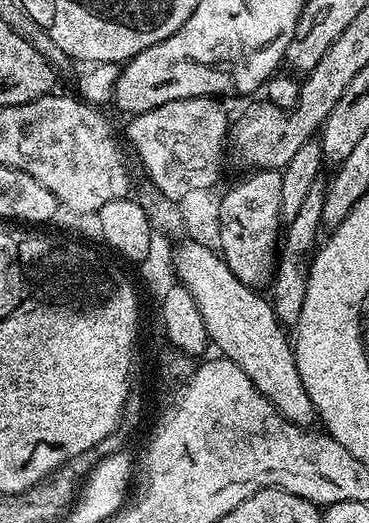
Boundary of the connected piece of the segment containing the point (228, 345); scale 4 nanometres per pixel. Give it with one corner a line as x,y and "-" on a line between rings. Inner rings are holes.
184,239
184,244
174,249
174,269
175,275
177,277
178,283
185,290
189,290
189,294
193,294
193,302
197,302
197,310
201,310
201,318
205,322
205,330
207,331
207,339
210,341
212,345
215,344
220,348
218,350
224,357
228,360
232,360
237,366
241,368
248,375
248,377
252,380
253,386
256,387
256,390
260,391
261,394
265,396
273,404
273,406
281,413
282,416
286,418
289,422
293,422
294,424
301,424
304,426
311,426
316,423
317,417
315,415
315,407
313,406
313,402
309,398
309,394
305,390
305,386
301,382
301,374
297,370
297,362
295,361
295,349
293,347
292,341
289,339
288,333
287,336
285,333
284,325
280,324
278,318
275,317
275,311
271,308
270,299
266,295
258,296
256,289
252,287
250,284
242,284
238,278
233,274
233,270
229,270
229,266
225,261
223,261
222,255
214,248
207,248
204,245
199,245
197,241
191,239

